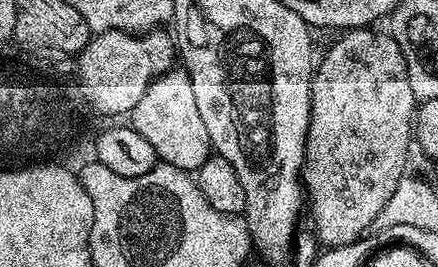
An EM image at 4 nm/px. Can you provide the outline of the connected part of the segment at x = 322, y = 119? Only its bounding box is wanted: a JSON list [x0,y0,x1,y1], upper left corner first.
[304,30,416,248]

